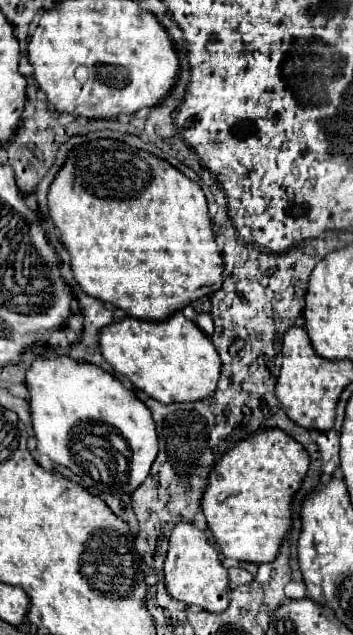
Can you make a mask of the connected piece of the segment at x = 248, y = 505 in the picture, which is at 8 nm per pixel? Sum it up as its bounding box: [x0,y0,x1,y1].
[202,428,310,564]

